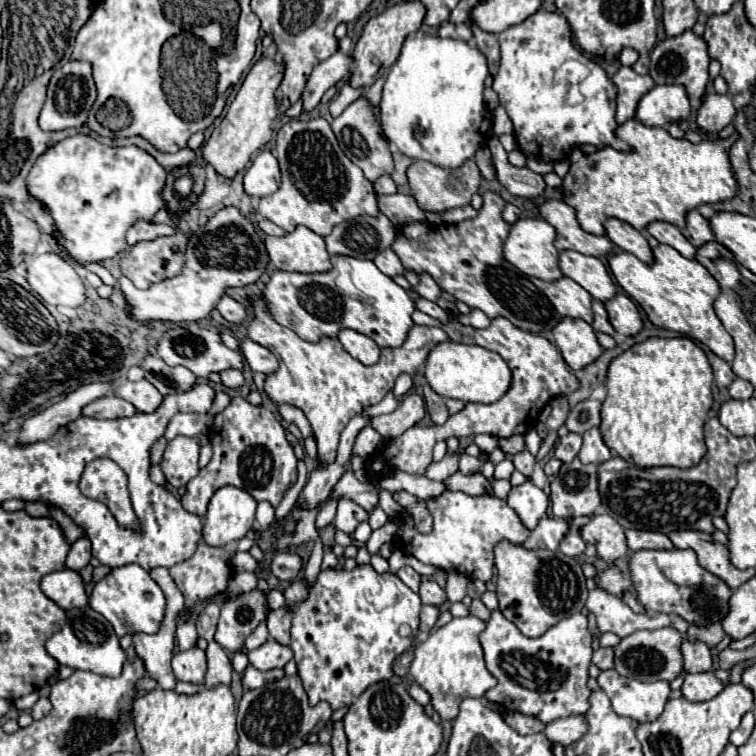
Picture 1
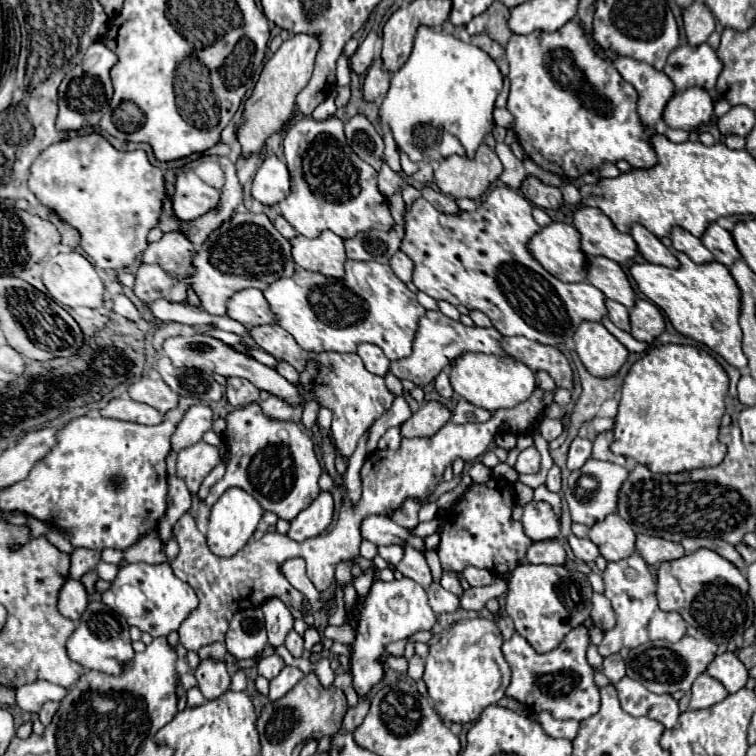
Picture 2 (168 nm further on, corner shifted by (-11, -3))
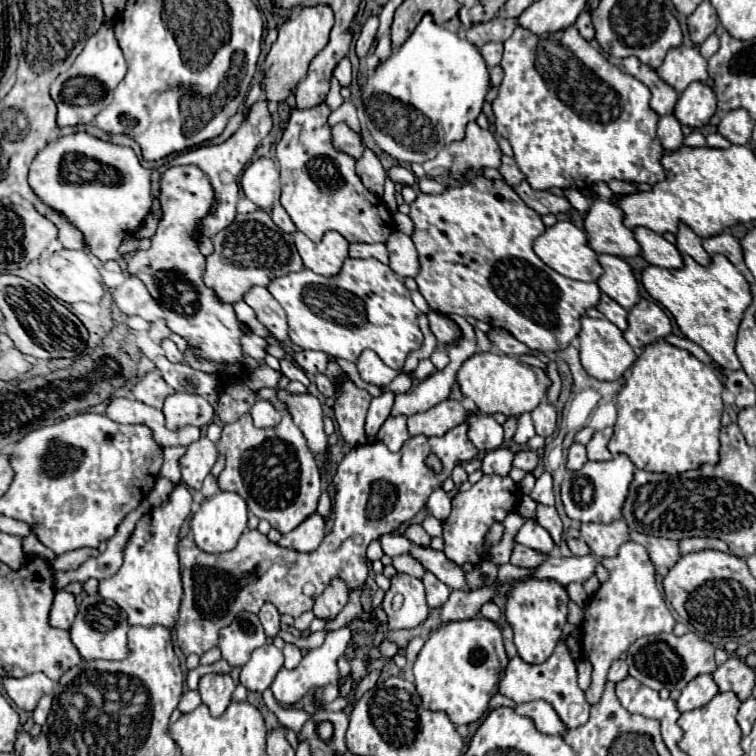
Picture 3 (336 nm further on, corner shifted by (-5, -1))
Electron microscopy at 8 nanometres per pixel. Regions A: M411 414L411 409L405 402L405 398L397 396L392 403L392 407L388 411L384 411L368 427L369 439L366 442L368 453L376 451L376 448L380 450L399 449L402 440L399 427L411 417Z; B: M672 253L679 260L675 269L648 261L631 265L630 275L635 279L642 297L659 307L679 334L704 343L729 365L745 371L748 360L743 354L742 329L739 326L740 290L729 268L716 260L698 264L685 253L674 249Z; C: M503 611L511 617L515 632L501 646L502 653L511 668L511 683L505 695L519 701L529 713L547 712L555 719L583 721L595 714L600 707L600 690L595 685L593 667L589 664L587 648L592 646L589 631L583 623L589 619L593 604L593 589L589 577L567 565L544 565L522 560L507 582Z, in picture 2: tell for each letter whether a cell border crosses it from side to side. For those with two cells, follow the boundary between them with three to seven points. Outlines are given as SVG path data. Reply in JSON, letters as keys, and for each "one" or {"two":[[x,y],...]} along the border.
{"A":{"two":[[398,427],[391,426],[378,439],[377,447]]},"B":"one","C":{"two":[[582,624],[571,628],[556,646],[546,652],[539,652],[518,632],[515,632]]}}

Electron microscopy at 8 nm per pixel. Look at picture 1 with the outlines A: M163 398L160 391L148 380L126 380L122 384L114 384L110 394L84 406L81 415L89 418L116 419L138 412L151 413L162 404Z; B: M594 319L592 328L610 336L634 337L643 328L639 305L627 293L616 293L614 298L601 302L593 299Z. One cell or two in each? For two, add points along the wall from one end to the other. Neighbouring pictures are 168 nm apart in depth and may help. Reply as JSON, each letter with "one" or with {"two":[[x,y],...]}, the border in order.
{"A":{"two":[[111,393],[126,399],[138,411]]},"B":{"two":[[604,302],[609,322],[618,335]]}}

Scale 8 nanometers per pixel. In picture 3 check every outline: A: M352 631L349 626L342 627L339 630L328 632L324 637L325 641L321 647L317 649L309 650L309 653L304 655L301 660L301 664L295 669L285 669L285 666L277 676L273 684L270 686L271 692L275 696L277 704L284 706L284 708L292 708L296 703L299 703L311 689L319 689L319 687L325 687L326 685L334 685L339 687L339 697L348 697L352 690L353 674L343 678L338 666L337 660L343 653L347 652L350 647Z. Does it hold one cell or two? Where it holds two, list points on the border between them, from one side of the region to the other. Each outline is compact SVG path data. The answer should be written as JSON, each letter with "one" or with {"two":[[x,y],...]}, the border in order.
{"A":"one"}

